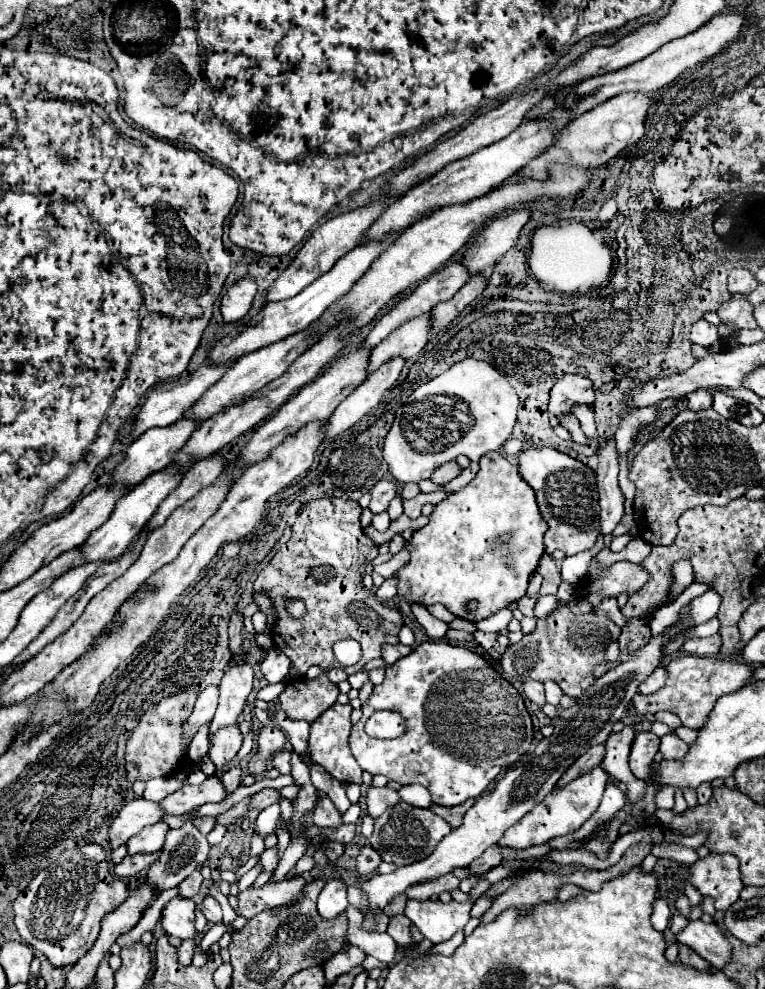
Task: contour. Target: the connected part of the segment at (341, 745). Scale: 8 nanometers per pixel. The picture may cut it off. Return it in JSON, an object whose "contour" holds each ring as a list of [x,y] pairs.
{"contour":[[[332,705],[326,713],[322,713],[312,725],[310,725],[310,741],[308,741],[308,757],[322,765],[334,779],[338,779],[340,783],[362,783],[362,769],[360,765],[356,765],[356,759],[350,753],[348,747],[348,733],[350,733],[350,713],[352,713],[352,705]]]}

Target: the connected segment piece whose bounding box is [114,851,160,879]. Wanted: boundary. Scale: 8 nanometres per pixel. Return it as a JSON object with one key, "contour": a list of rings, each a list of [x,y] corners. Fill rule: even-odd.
{"contour":[[[156,851],[156,853],[140,853],[140,855],[126,855],[126,857],[122,859],[122,863],[118,863],[118,865],[114,867],[114,873],[116,873],[118,877],[122,877],[122,879],[132,877],[132,875],[140,873],[142,869],[150,867],[158,857],[160,857],[160,851]]]}

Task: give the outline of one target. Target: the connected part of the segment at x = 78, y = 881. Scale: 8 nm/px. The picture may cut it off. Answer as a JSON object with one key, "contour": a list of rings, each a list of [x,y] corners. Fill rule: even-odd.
{"contour":[[[90,843],[64,851],[16,897],[16,929],[24,943],[42,951],[54,967],[72,967],[98,939],[100,921],[128,897],[128,885],[110,873],[104,847]]]}

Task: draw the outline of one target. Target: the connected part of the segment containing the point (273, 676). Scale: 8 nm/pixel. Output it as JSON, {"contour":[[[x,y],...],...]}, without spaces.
{"contour":[[[272,647],[272,649],[268,649],[264,661],[260,663],[260,669],[262,669],[264,677],[268,679],[268,683],[280,683],[288,675],[290,659],[284,653],[280,653],[276,647]]]}

